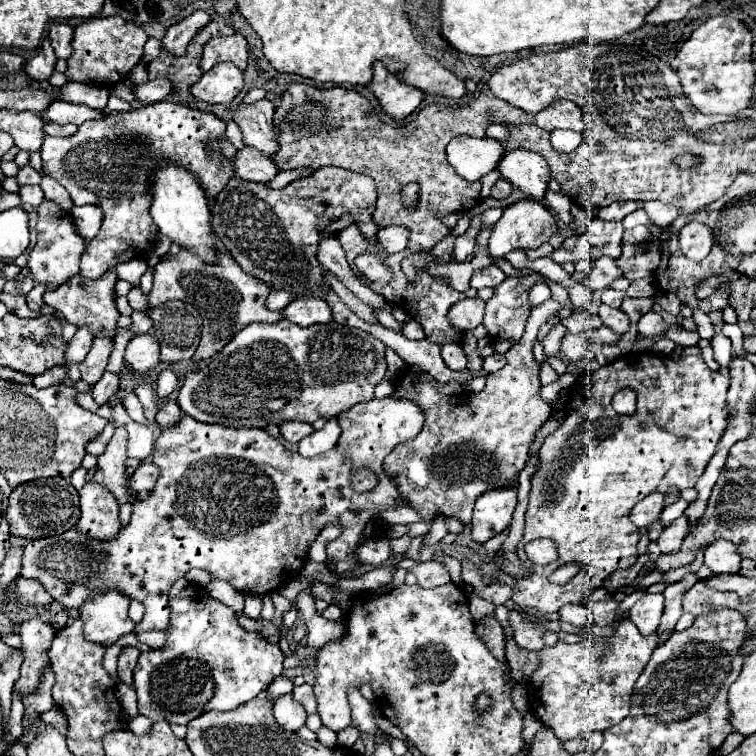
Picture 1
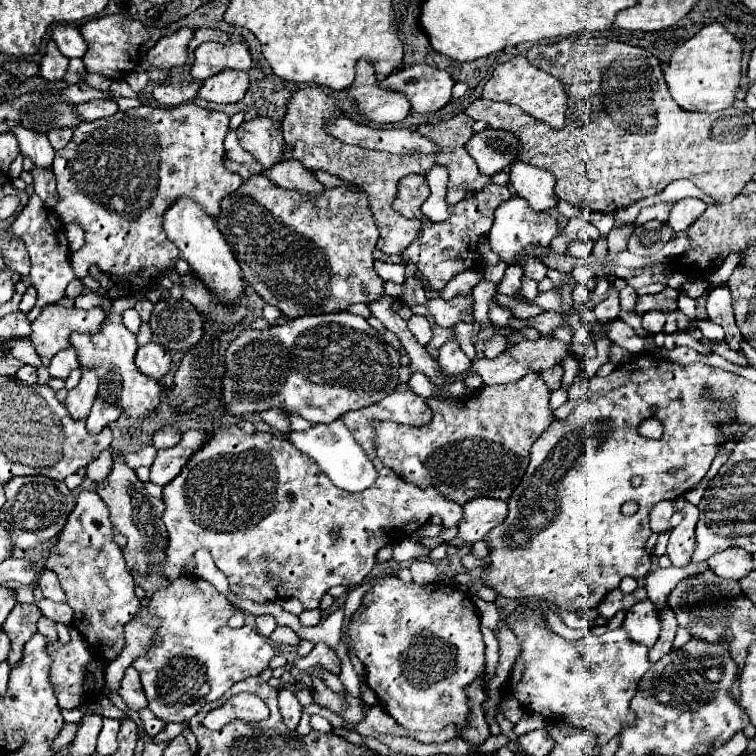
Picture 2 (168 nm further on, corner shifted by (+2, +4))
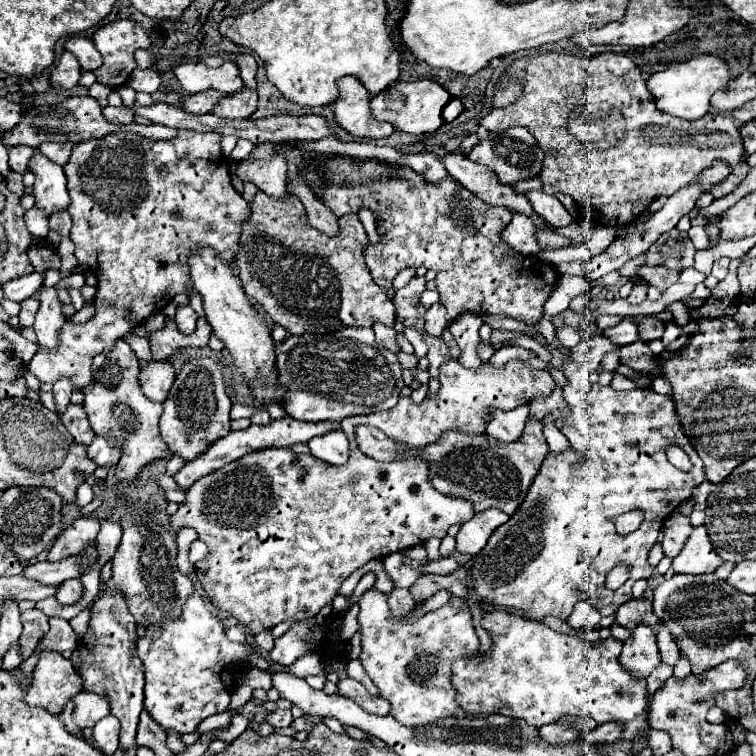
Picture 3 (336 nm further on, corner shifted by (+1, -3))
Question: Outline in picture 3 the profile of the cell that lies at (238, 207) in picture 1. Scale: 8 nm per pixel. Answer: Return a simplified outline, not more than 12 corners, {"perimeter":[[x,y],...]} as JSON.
{"perimeter":[[255,195],[243,289],[291,335],[395,323],[357,215]]}

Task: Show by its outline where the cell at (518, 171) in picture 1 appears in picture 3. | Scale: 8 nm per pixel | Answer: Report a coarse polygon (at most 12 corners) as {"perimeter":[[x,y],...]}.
{"perimeter":[[527,193],[533,209],[551,227],[567,227],[571,215],[555,195]]}

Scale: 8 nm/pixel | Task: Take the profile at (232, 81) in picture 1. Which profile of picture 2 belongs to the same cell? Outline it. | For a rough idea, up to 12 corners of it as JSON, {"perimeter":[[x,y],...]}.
{"perimeter":[[222,70],[202,82],[198,98],[216,104],[242,100],[248,74]]}

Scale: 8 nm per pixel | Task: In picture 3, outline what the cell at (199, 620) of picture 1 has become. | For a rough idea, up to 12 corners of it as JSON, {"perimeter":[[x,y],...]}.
{"perimeter":[[195,589],[137,641],[145,711],[193,733],[229,709],[255,647]]}

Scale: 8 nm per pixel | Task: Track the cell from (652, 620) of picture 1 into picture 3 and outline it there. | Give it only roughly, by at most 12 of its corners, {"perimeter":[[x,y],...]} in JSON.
{"perimeter":[[639,625],[619,661],[639,681],[661,663],[655,633]]}

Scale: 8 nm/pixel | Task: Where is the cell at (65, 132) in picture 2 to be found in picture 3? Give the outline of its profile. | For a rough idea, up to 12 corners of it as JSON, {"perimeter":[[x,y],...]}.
{"perimeter":[[43,143],[47,159],[61,167],[69,161],[71,143]]}

